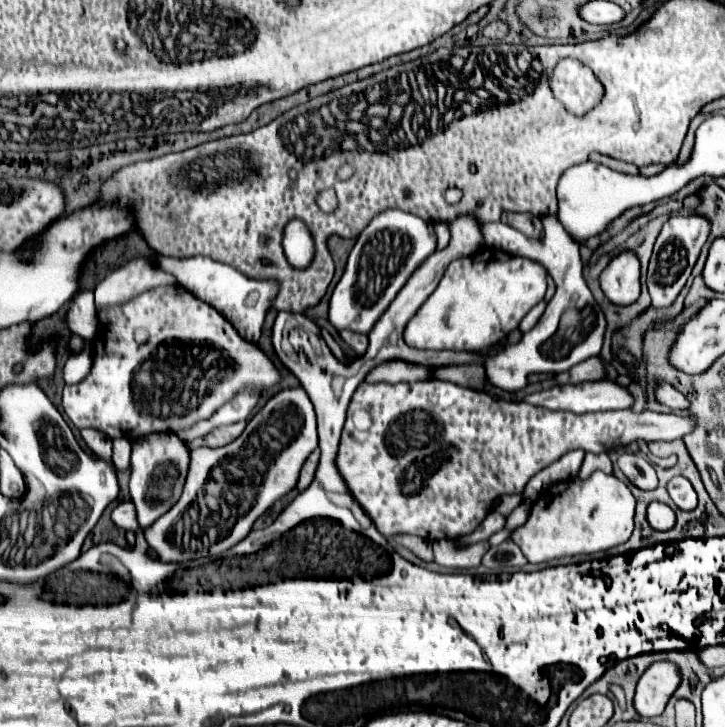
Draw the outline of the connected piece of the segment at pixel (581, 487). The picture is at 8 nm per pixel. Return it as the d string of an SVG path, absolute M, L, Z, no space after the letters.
M594 471L588 479L572 479L546 489L538 501L534 501L532 511L528 515L528 523L524 527L516 527L512 531L512 541L522 549L530 563L544 563L560 557L572 557L578 553L596 553L626 543L634 531L634 507L636 499L628 485L614 475L604 475L602 471Z

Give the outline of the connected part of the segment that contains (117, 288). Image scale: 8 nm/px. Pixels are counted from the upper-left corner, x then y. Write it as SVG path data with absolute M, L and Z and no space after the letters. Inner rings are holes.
M134 259L120 269L112 271L104 281L98 283L96 295L96 309L100 307L114 307L116 303L126 303L128 299L160 285L178 285L174 275L162 271L160 267L152 267L144 259Z

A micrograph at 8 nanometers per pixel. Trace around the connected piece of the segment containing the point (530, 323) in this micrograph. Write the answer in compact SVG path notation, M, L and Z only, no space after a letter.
M540 301L536 307L532 307L532 309L526 313L526 317L522 319L522 323L520 323L520 331L530 331L530 329L538 323L538 319L542 317L544 309L546 309L546 301Z

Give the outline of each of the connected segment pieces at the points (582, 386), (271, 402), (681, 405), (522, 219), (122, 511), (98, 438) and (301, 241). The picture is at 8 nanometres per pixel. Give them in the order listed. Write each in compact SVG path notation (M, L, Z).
M612 381L556 385L538 393L528 393L522 397L522 401L546 409L564 409L570 413L628 409L632 405L630 393Z
M302 387L281 390L272 399L268 399L268 403L248 421L244 433L232 443L218 449L210 447L192 449L192 461L184 493L168 513L156 519L152 527L144 529L148 545L158 553L158 559L164 563L184 563L228 551L252 531L254 521L268 507L272 507L280 497L284 497L290 489L294 489L306 457L316 447L318 447L316 413L306 391Z
M658 383L658 387L656 387L656 395L658 395L658 399L662 401L662 403L666 403L668 407L672 407L672 409L686 409L688 407L688 401L686 401L686 397L682 395L682 393L678 393L672 385L668 385L668 383Z
M511 213L502 214L501 221L507 223L516 229L520 229L524 235L530 235L530 239L540 239L542 235L542 221L530 213Z
M122 501L114 511L112 511L112 521L126 529L126 531L138 531L140 525L136 523L136 507L132 501Z
M84 429L82 439L96 453L96 456L106 461L112 461L112 439L107 435L96 431L96 429Z
M292 219L286 229L284 229L284 253L288 261L294 267L308 267L308 263L314 257L314 245L312 245L312 235L306 229L306 225L300 219Z

